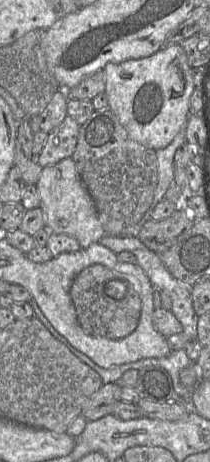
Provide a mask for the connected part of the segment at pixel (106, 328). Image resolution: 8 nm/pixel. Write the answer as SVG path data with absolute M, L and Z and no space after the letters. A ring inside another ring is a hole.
M94 264L83 269L72 283L70 296L76 309L78 322L89 335L106 339L121 339L128 336L138 325L141 315L139 294L123 274L111 271L103 265ZM114 279L119 279L126 285L126 294L120 299L114 299L104 291L105 284Z

